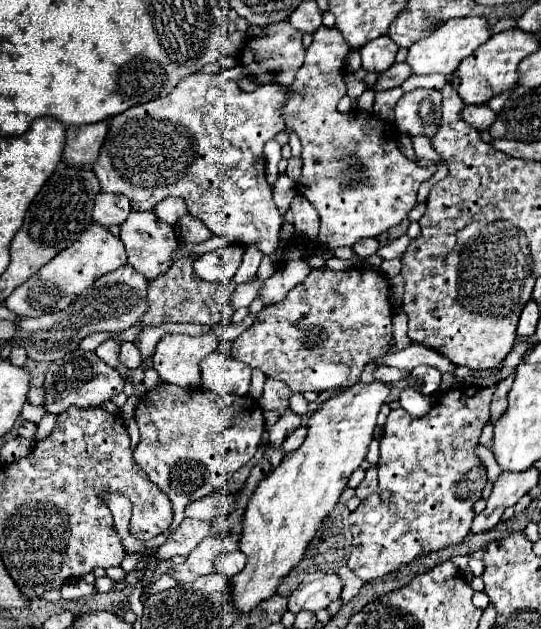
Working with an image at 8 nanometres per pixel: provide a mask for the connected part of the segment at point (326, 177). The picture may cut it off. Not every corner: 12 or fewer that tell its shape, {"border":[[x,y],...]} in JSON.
{"border":[[321,26],[283,118],[303,144],[297,192],[319,244],[407,218],[435,170],[395,128],[339,112],[349,54]]}

